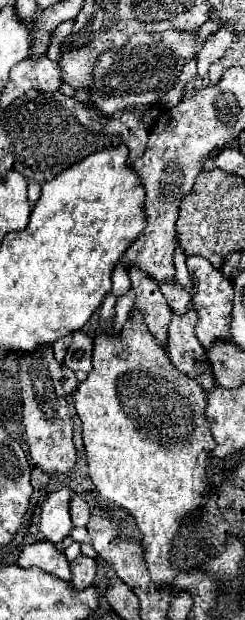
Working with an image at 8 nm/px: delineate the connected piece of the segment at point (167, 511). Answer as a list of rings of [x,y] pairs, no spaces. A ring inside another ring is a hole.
[[[132,310],[124,328],[116,334],[112,326],[94,334],[92,370],[86,380],[78,384],[74,392],[74,408],[82,420],[82,438],[86,446],[88,470],[98,492],[112,500],[116,506],[126,508],[138,522],[142,532],[142,546],[150,578],[158,586],[170,584],[178,574],[178,566],[172,564],[172,540],[178,534],[178,522],[192,516],[202,506],[202,494],[210,490],[206,480],[206,458],[216,446],[210,424],[204,416],[206,392],[194,378],[176,370],[166,350],[158,346],[156,338],[146,330],[142,314]]]

